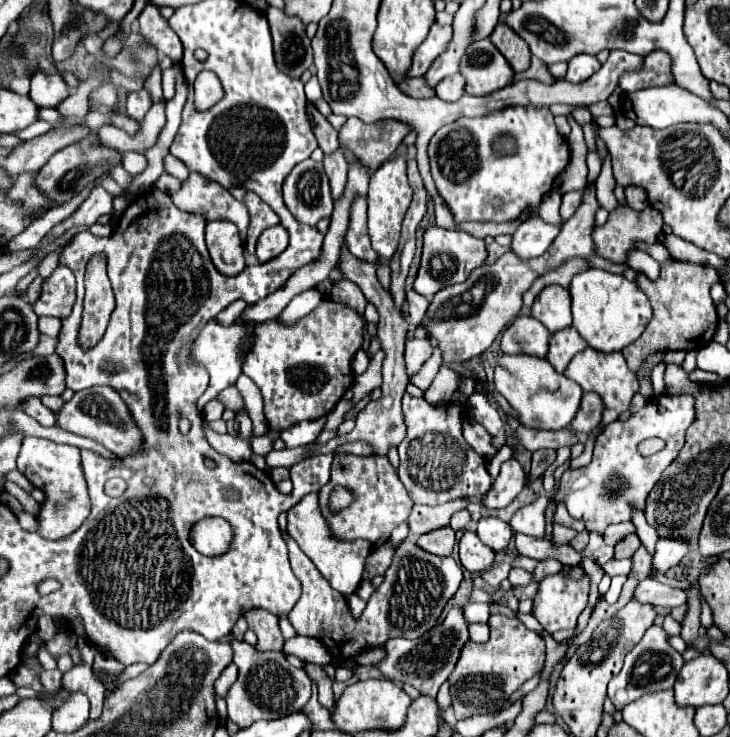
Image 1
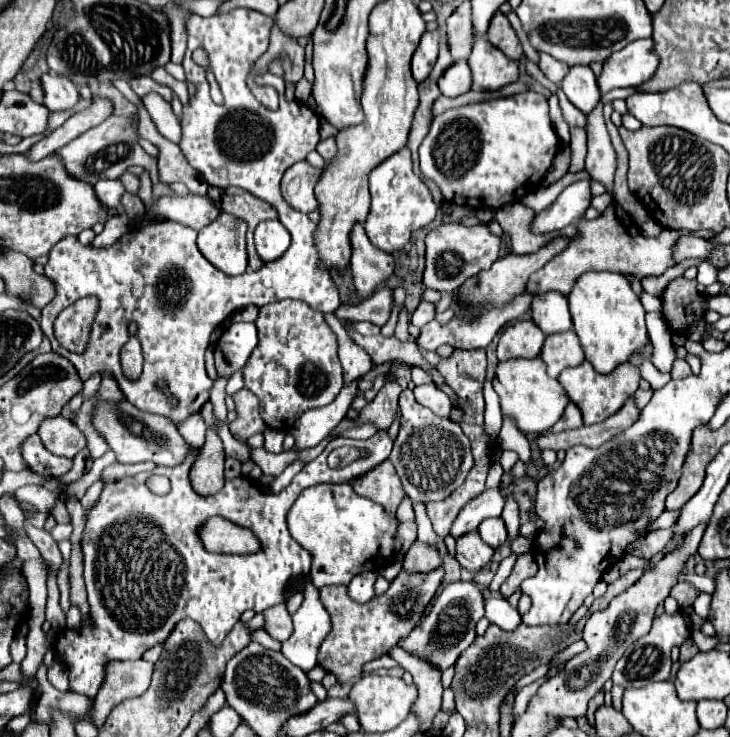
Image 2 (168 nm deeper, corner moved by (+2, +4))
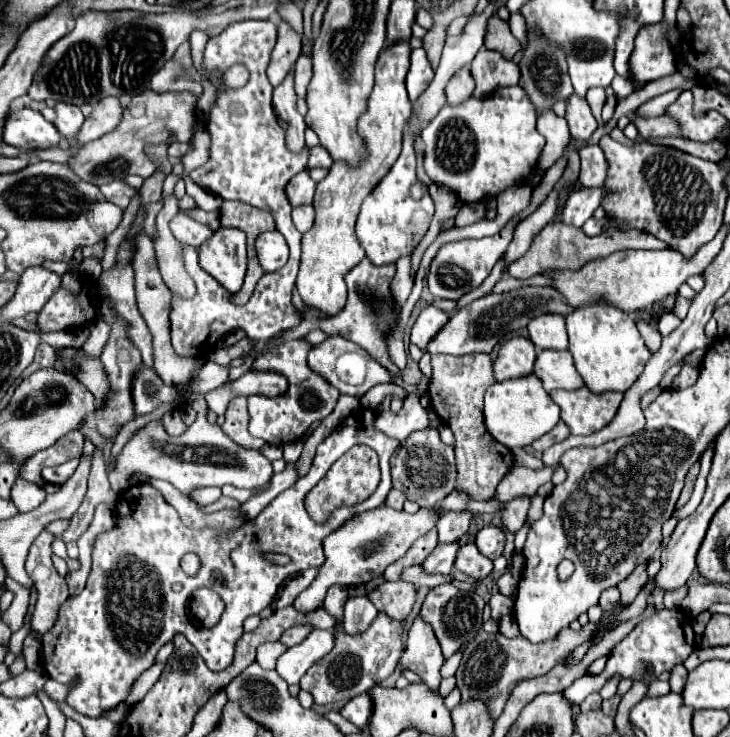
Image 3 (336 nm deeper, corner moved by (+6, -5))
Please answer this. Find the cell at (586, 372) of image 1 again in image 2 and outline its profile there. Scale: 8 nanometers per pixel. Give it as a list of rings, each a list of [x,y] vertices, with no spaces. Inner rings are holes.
[[[645,360],[640,366],[626,362],[626,364],[620,365],[620,370],[614,370],[612,374],[596,374],[596,370],[592,370],[592,366],[588,366],[588,362],[582,362],[580,366],[576,366],[576,370],[564,370],[564,374],[560,374],[558,382],[564,388],[564,392],[568,394],[570,402],[574,402],[580,408],[584,426],[590,426],[596,422],[604,422],[608,416],[616,414],[624,406],[628,396],[632,396],[638,390],[638,382],[642,378],[646,378],[653,390],[658,390],[671,380],[671,375],[657,370],[651,360]]]

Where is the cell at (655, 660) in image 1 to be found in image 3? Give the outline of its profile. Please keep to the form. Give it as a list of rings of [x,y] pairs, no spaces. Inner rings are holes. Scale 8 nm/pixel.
[[[662,609],[654,613],[652,617],[640,621],[610,653],[610,659],[604,667],[602,673],[598,675],[582,675],[564,691],[564,697],[572,703],[582,703],[586,695],[598,693],[612,677],[620,679],[632,679],[632,681],[644,681],[646,685],[652,685],[662,671],[672,671],[676,663],[684,663],[688,655],[694,651],[696,641],[694,641],[694,631],[690,619],[680,611],[680,609]]]

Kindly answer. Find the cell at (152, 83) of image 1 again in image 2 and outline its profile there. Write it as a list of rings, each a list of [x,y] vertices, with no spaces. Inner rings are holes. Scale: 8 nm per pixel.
[[[148,94],[142,102],[144,102],[146,110],[150,112],[150,116],[152,116],[156,128],[160,130],[160,134],[164,134],[164,138],[178,144],[180,138],[182,138],[182,130],[180,130],[180,124],[176,120],[170,104],[166,104],[158,94]]]

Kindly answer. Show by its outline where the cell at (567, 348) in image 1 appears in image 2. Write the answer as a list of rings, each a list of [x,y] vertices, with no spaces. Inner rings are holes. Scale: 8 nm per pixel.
[[[568,330],[568,332],[546,336],[540,358],[548,366],[548,376],[558,378],[562,370],[580,366],[580,362],[584,362],[584,352],[580,350],[580,342],[576,334]]]

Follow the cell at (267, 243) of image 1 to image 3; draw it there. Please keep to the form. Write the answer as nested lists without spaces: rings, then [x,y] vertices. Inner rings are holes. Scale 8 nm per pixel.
[[[266,231],[256,239],[256,253],[264,271],[276,271],[288,261],[286,239],[278,231]]]

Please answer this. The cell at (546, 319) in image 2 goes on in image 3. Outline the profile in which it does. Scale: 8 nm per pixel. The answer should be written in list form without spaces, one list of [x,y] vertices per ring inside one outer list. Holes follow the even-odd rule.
[[[538,315],[538,319],[532,319],[528,323],[528,333],[536,349],[568,349],[568,337],[562,315]]]

